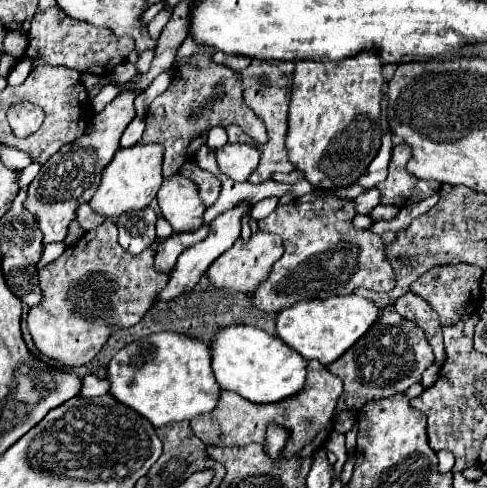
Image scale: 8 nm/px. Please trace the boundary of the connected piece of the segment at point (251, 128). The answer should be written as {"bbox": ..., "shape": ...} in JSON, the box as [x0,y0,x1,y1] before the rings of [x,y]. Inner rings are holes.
{"bbox":[140,54,268,178],"shape":[[[196,54],[188,58],[174,74],[166,92],[158,94],[146,112],[146,130],[140,144],[160,144],[164,148],[162,176],[168,178],[180,170],[180,166],[196,156],[200,146],[206,144],[208,130],[214,126],[240,126],[256,144],[266,144],[268,136],[264,124],[242,100],[240,76],[226,66],[214,64],[210,58]]]}

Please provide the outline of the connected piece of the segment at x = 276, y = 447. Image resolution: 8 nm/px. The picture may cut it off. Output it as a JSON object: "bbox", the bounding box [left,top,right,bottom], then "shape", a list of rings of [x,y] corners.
{"bbox":[264,424,290,458],"shape":[[[268,424],[266,440],[264,440],[264,454],[270,458],[282,458],[282,450],[286,446],[288,434],[290,434],[290,430],[286,430],[284,426]]]}

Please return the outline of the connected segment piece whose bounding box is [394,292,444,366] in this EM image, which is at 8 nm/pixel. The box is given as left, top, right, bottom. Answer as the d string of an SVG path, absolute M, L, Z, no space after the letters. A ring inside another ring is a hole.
M406 292L404 296L400 296L394 304L396 312L412 322L416 322L424 332L426 338L434 350L436 356L436 366L442 366L444 362L444 344L442 344L442 334L440 334L440 320L436 318L436 312L428 306L428 302L424 302L424 298Z

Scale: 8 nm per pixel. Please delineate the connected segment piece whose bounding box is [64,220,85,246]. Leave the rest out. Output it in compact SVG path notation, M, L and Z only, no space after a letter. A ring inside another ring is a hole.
M74 220L69 226L68 234L64 239L64 243L67 246L72 246L72 244L75 244L84 233L84 230L81 228L77 220Z

